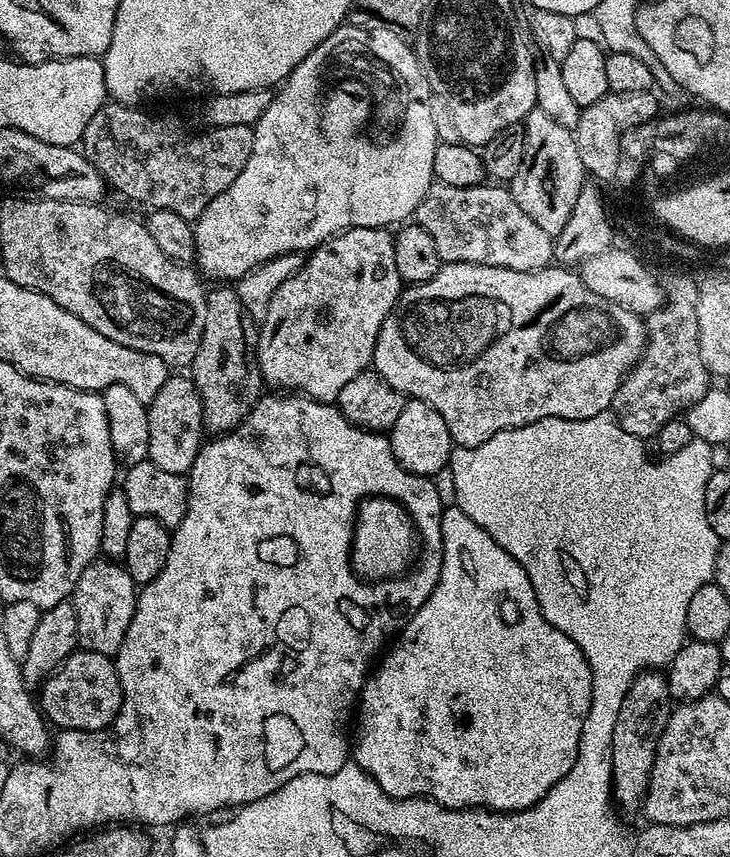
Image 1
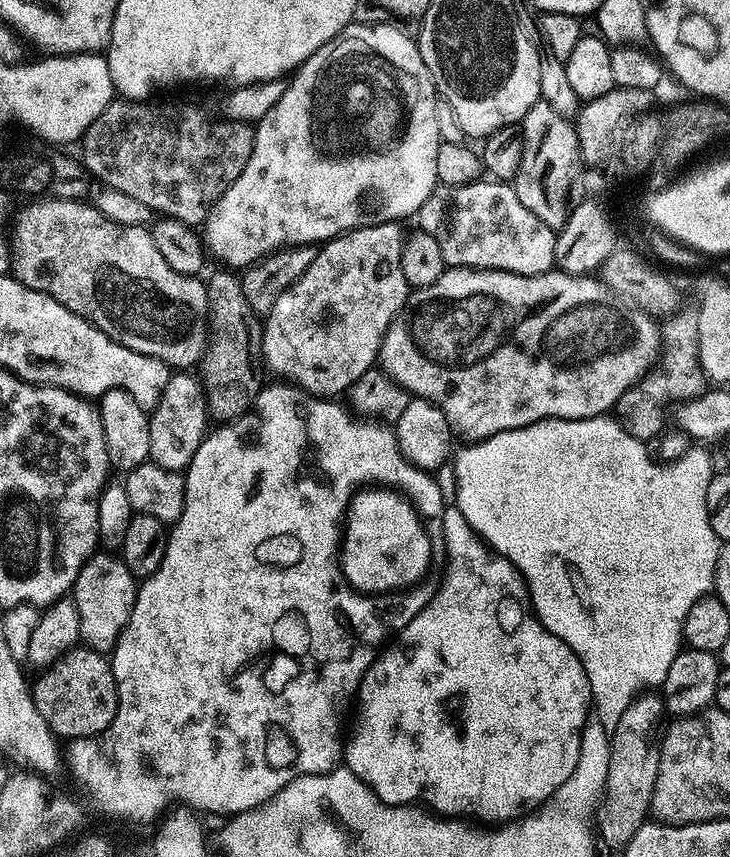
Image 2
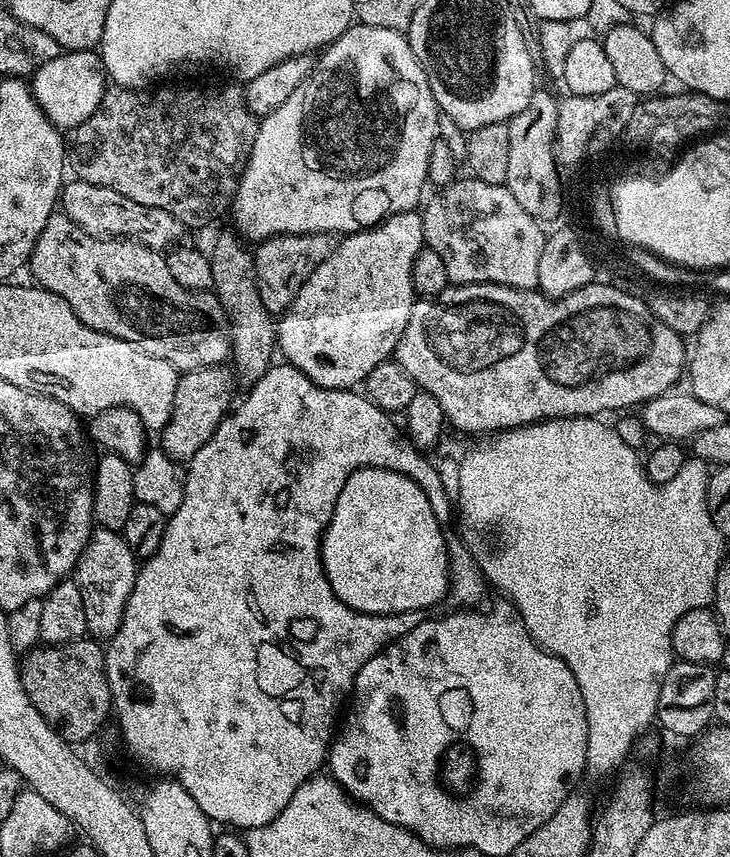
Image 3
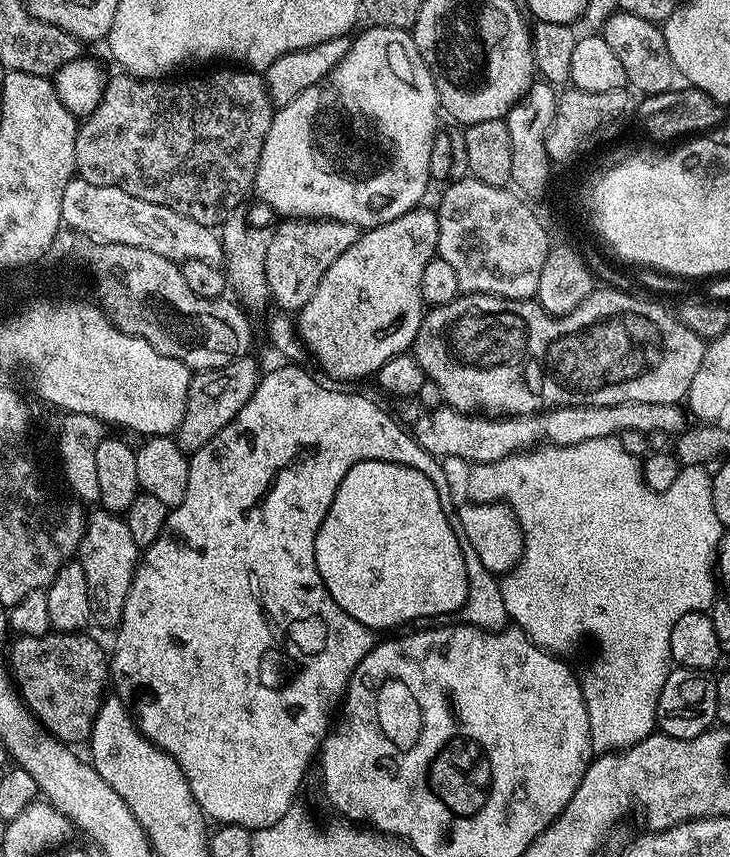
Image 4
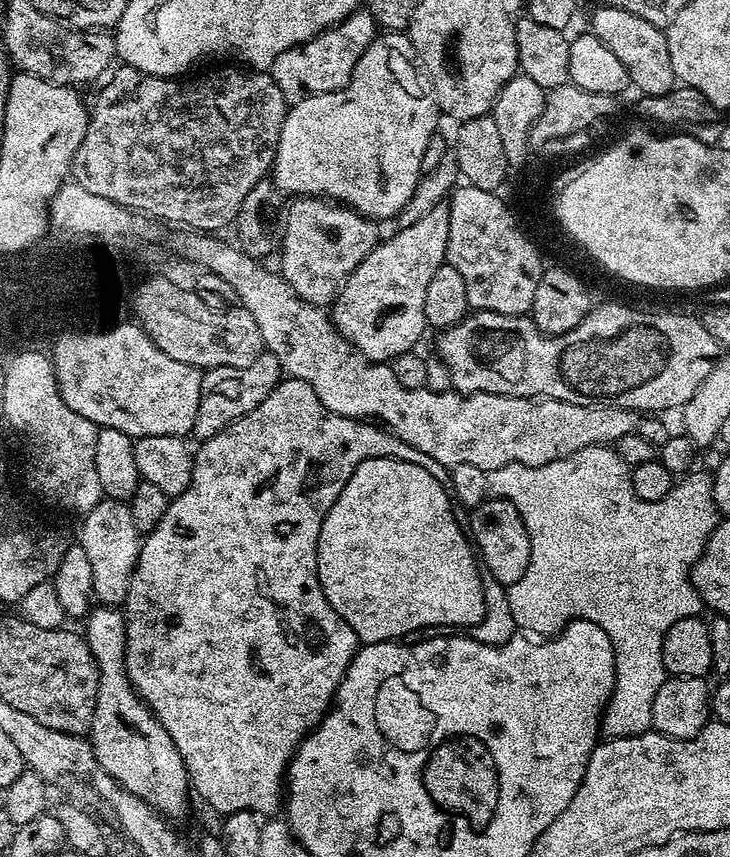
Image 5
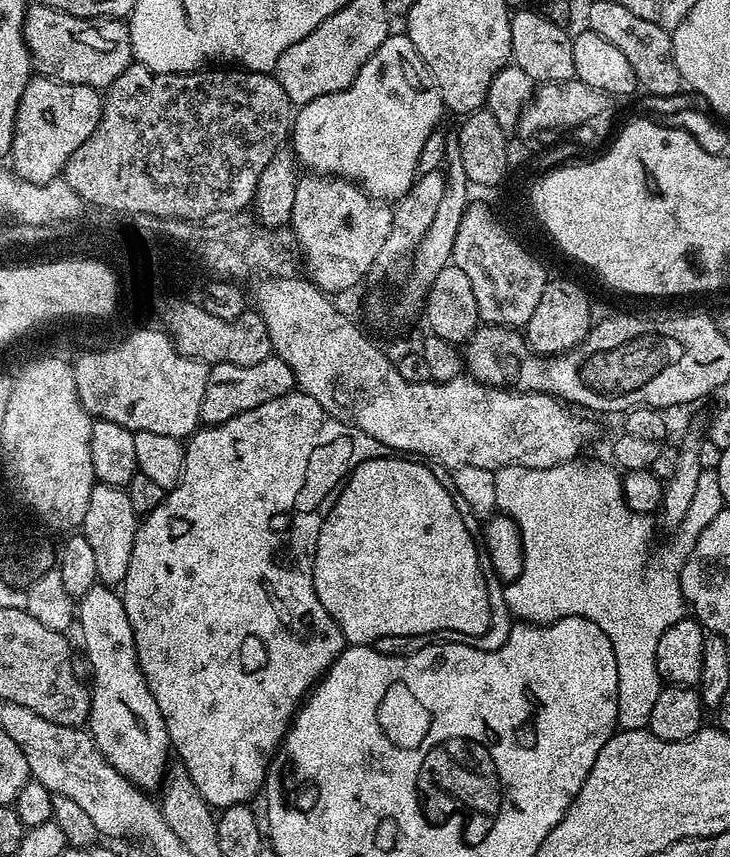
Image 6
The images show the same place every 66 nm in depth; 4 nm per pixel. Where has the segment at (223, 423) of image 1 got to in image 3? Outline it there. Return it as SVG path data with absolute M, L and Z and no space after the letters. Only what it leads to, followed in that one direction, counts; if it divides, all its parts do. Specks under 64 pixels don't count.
M233 229L224 231L216 240L209 258L214 274L214 291L228 315L232 330L231 363L234 365L234 376L245 386L251 386L266 374L273 363L276 342L276 325L273 313L262 306L262 294L258 294L260 283L256 280L253 251L246 248L247 243Z

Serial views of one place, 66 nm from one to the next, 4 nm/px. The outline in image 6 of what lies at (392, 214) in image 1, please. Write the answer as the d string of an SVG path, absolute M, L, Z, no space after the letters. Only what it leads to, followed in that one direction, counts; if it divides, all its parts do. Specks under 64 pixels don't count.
M390 34L386 38L386 42L382 42L382 46L378 46L378 50L366 62L366 66L362 66L362 70L358 74L358 78L346 90L335 92L334 94L326 94L322 98L314 98L314 102L303 105L295 113L294 123L290 133L290 149L299 167L304 170L315 170L321 176L340 177L350 180L364 189L373 200L383 202L395 202L400 200L407 192L412 189L414 181L418 176L418 154L422 154L422 145L425 144L426 138L430 138L430 134L437 131L440 115L445 115L446 109L440 91L436 88L436 79L433 78L431 72L424 64L423 58L418 54L418 50L414 50L414 42L410 42L407 34Z

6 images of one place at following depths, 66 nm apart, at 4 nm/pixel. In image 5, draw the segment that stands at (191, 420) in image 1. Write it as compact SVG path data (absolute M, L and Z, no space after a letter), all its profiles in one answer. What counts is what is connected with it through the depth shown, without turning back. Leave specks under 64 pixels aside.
M266 350L260 353L258 359L250 362L250 366L222 366L207 369L200 377L200 397L198 412L194 418L191 435L197 436L197 441L203 442L218 434L226 426L233 424L242 414L250 414L266 394L282 379L282 369L278 358Z

